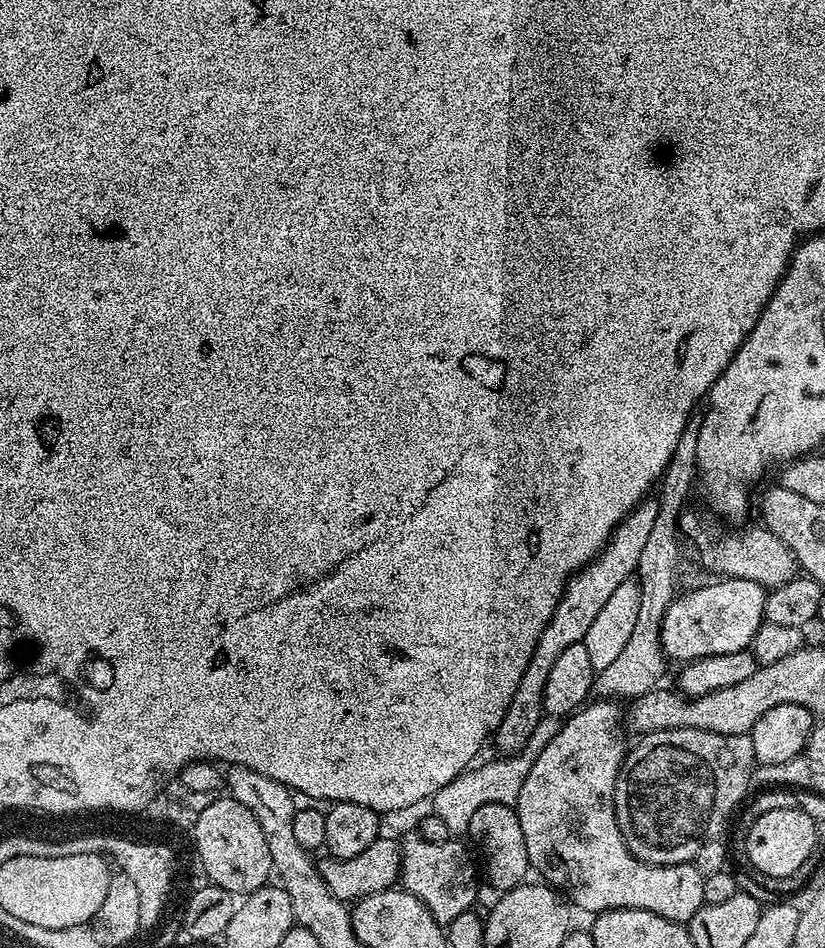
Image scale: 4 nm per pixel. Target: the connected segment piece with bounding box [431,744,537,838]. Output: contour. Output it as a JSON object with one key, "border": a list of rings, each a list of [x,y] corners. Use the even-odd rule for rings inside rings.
{"border":[[[528,745],[523,750],[497,757],[492,762],[482,766],[475,765],[460,773],[446,786],[438,790],[432,799],[433,815],[444,824],[453,837],[465,835],[469,828],[470,818],[480,806],[488,803],[502,803],[512,806],[521,792],[526,774],[537,760],[537,751],[533,745]]]}

